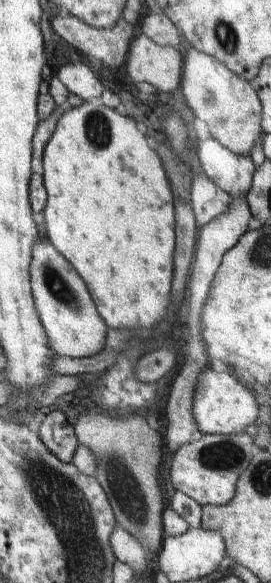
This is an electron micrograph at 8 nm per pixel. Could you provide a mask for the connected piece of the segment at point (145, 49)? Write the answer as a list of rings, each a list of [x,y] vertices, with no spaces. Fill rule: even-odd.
[[[139,35],[129,43],[125,71],[133,83],[145,81],[157,89],[157,93],[171,93],[183,73],[183,57],[173,47],[155,45],[149,37]]]

